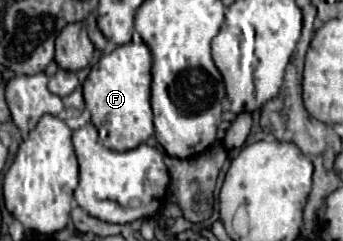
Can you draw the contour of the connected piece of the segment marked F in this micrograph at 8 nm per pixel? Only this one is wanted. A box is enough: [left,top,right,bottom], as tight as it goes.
[83,32,153,150]

